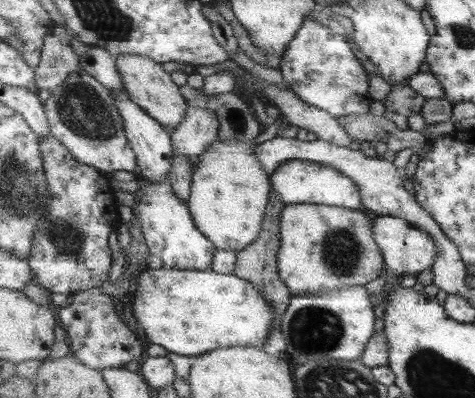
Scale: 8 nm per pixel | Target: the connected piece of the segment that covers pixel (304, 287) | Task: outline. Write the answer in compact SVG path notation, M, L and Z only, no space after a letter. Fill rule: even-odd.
M318 204L286 205L280 218L279 274L295 296L318 295L346 286L367 286L382 270L388 271L385 258L372 231L372 218L362 211Z

